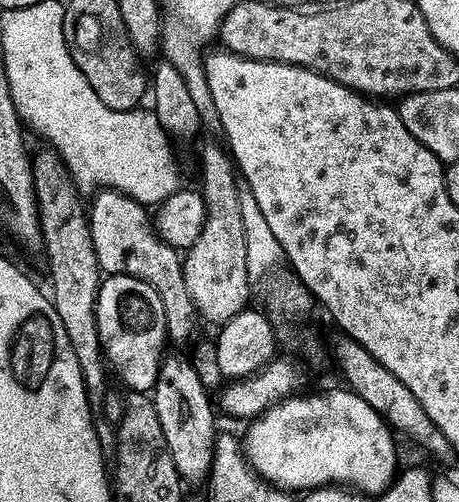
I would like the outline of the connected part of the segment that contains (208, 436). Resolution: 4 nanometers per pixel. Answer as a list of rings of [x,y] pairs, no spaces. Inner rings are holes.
[[[163,355],[160,374],[152,389],[156,418],[160,418],[160,426],[164,426],[164,442],[168,442],[168,450],[172,454],[172,462],[176,462],[178,475],[187,485],[201,485],[214,458],[216,408],[211,393],[200,382],[189,359],[185,355],[170,355]]]

